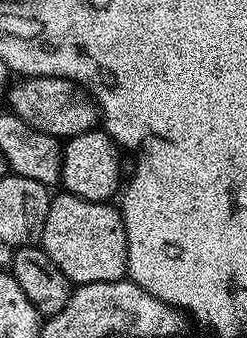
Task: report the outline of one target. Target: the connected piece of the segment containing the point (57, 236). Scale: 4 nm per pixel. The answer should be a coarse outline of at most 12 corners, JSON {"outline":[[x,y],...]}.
{"outline":[[50,200],[40,244],[74,285],[127,278],[121,210]]}

